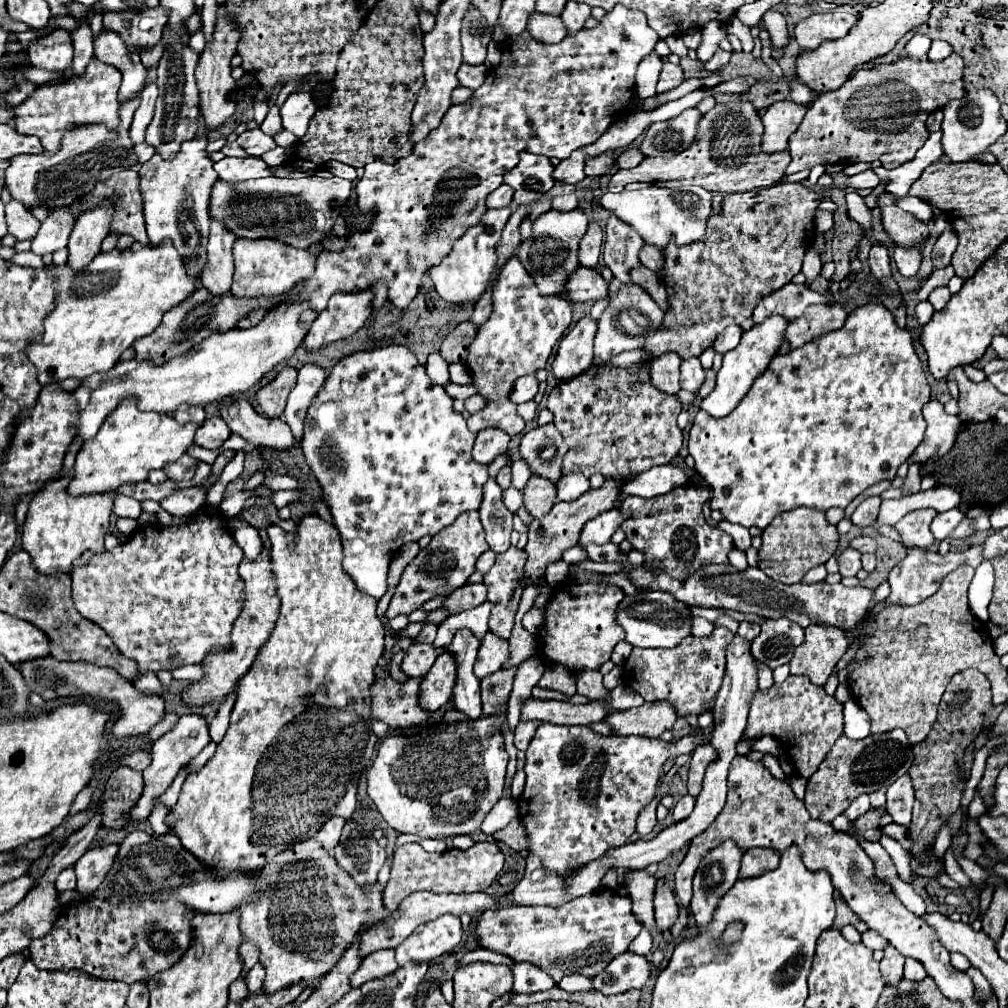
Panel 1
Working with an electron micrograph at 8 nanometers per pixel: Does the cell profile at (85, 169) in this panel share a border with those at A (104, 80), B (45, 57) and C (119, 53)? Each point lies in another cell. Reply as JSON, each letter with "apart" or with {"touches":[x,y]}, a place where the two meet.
{"A":{"touches":[87,125]},"B":"apart","C":{"touches":[130,100]}}

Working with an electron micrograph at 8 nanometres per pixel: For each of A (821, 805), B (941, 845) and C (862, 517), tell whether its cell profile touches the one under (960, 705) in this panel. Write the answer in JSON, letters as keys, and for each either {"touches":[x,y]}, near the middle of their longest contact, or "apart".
{"A":{"touches":[912,758]},"B":{"touches":[936,833]},"C":"apart"}

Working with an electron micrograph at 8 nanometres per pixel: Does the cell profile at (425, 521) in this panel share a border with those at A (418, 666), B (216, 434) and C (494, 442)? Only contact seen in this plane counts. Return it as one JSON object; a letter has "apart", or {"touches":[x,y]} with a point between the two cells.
{"A":"apart","B":"apart","C":{"touches":[471,453]}}

